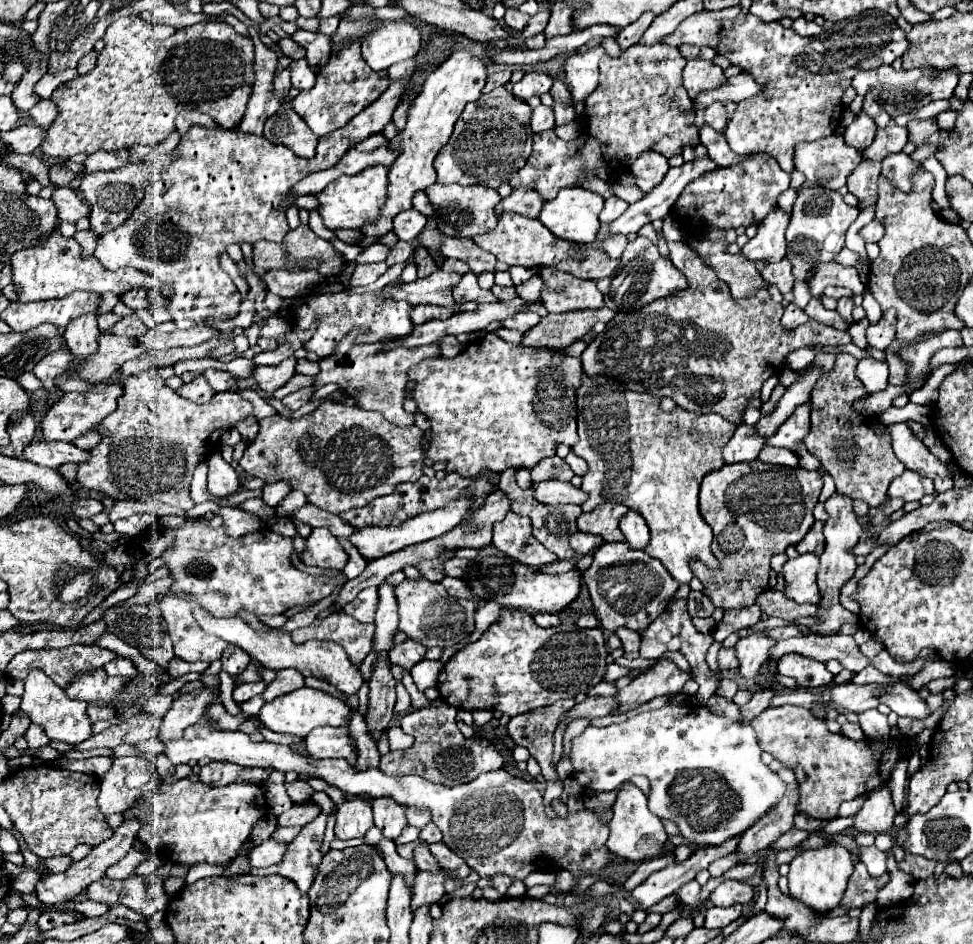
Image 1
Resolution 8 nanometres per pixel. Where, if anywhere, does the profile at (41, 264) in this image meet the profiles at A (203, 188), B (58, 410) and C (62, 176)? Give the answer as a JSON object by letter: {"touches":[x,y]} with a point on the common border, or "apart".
{"A":{"touches":[129,267]},"B":"apart","C":"apart"}

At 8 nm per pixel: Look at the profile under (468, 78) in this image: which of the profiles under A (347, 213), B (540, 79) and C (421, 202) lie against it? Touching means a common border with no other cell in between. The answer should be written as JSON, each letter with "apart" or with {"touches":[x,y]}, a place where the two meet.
{"A":{"touches":[384,201]},"B":"apart","C":{"touches":[413,196]}}

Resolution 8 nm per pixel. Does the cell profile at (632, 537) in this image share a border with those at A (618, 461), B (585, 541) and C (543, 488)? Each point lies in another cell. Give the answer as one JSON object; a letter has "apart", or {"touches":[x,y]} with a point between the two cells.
{"A":{"touches":[645,523]},"B":"apart","C":"apart"}

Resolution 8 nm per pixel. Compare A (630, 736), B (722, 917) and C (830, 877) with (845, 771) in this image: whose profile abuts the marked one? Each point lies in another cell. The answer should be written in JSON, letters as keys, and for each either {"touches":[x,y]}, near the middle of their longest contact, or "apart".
{"A":{"touches":[756,736]},"B":"apart","C":"apart"}

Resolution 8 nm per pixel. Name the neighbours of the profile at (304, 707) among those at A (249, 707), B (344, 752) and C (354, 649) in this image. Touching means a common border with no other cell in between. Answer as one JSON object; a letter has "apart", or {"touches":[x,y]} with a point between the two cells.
{"A":{"touches":[259,710]},"B":{"touches":[324,726]},"C":"apart"}

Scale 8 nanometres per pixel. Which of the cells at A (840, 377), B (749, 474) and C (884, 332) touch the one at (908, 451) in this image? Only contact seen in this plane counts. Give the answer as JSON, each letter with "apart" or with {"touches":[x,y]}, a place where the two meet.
{"A":{"touches":[894,451]},"B":"apart","C":"apart"}

